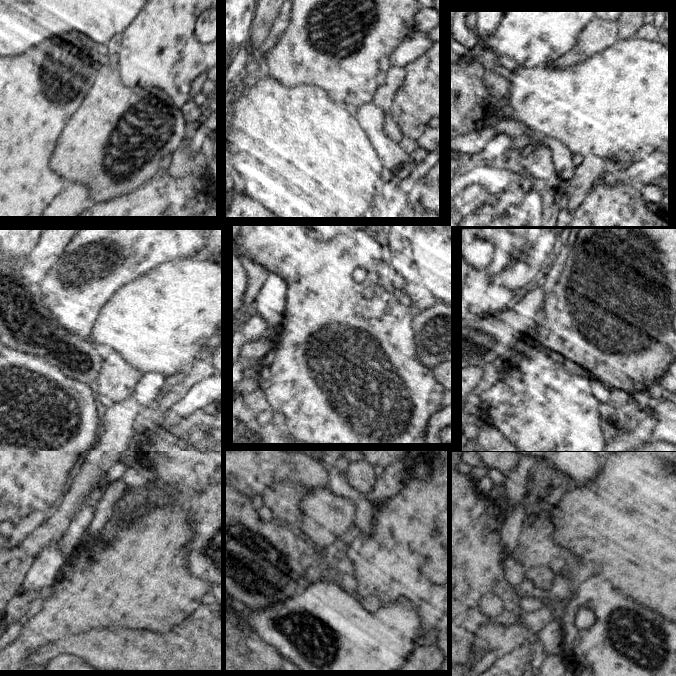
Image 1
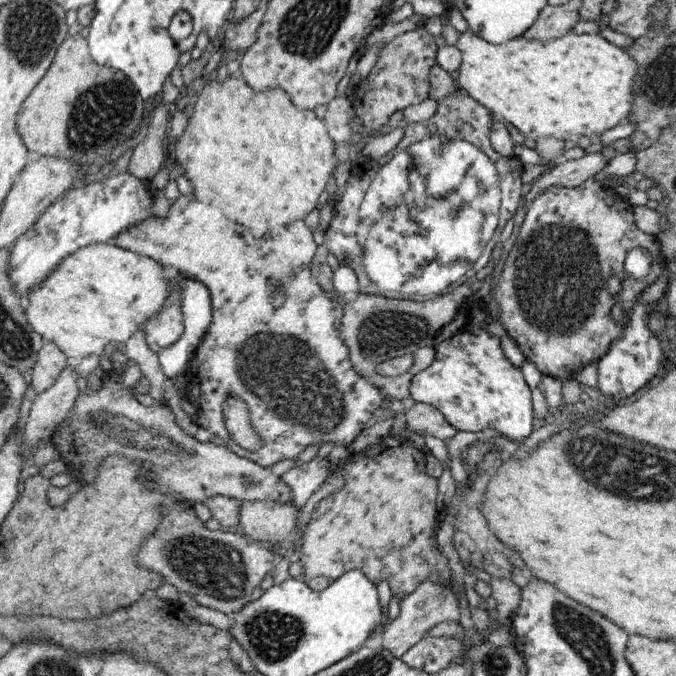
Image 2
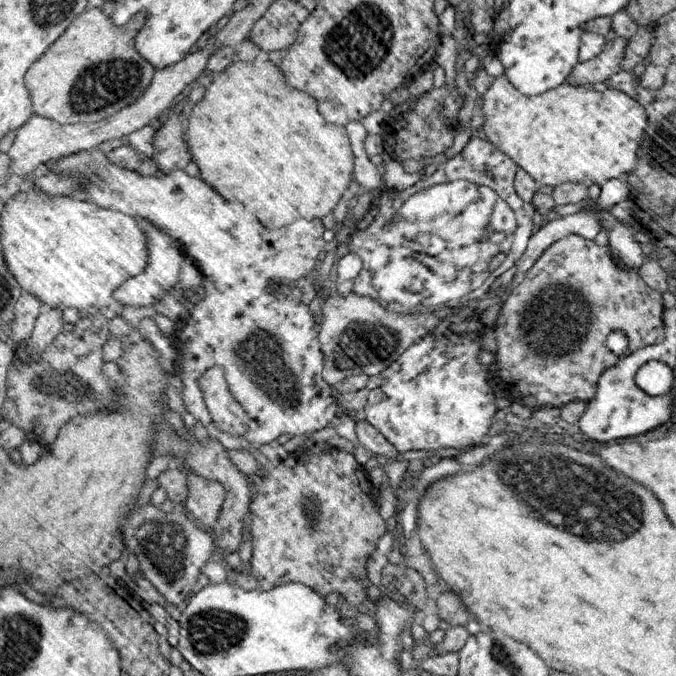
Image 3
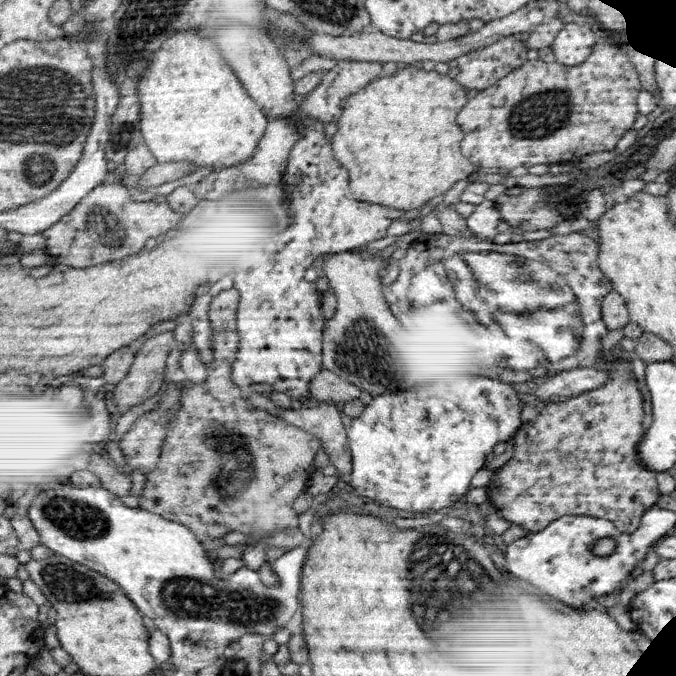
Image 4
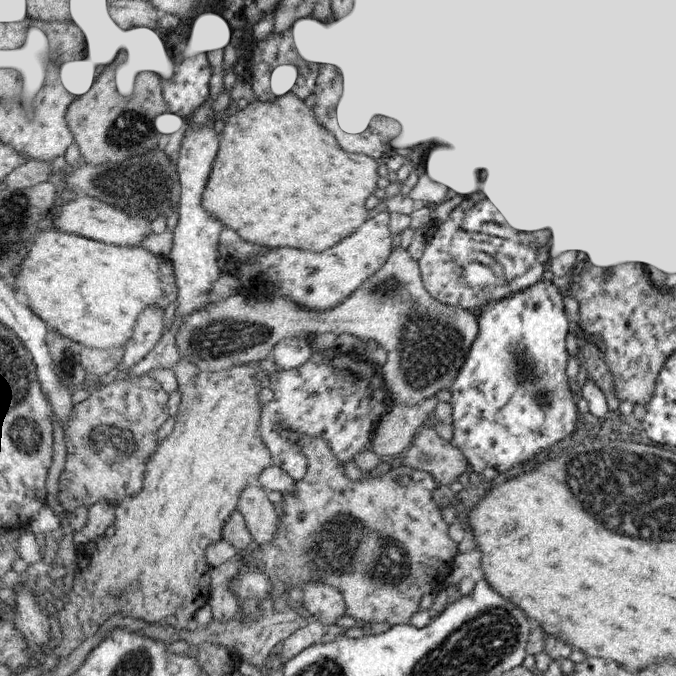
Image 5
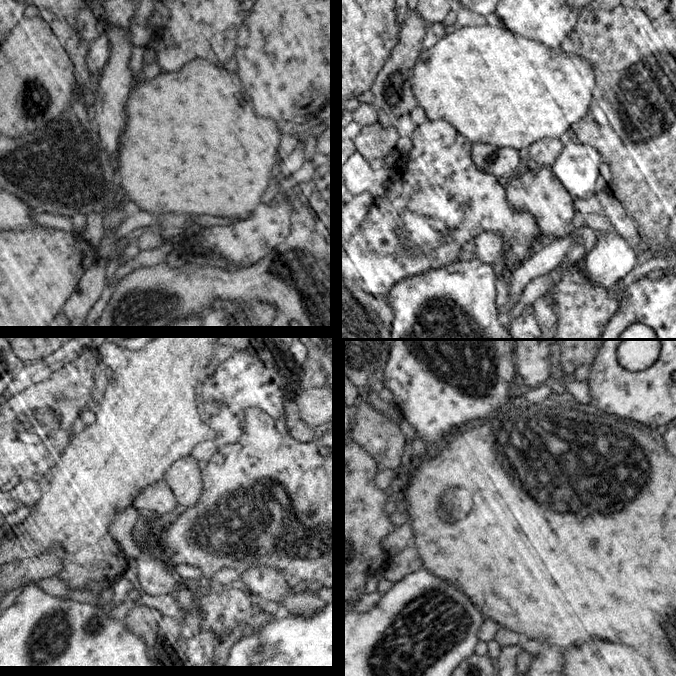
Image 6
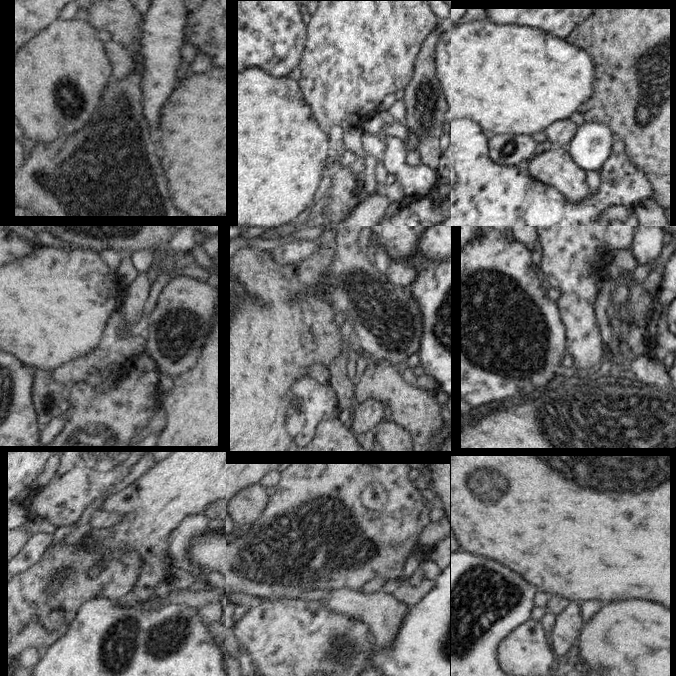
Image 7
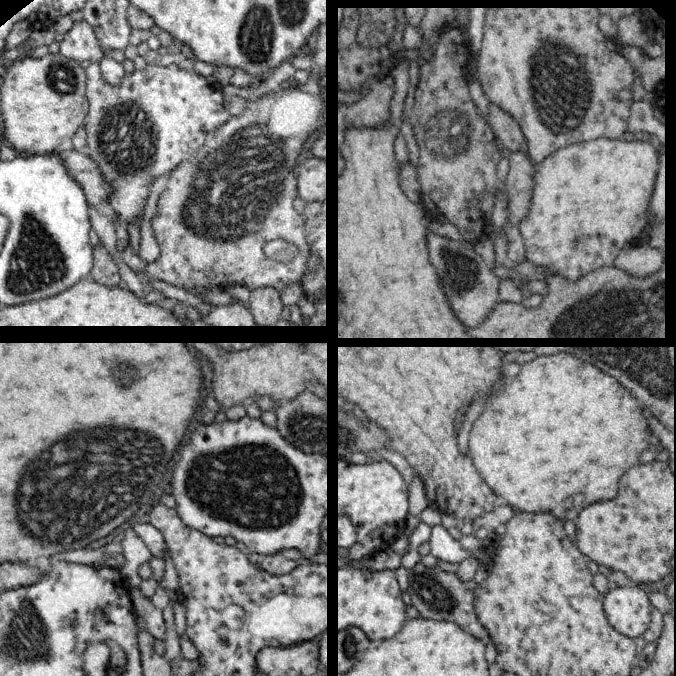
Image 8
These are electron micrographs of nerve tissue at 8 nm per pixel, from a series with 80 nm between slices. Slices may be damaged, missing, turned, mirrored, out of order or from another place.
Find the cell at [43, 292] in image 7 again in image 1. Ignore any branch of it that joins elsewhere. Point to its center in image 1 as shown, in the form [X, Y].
[158, 322]

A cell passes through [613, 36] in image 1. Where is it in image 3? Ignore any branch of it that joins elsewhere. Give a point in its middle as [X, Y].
[596, 70]

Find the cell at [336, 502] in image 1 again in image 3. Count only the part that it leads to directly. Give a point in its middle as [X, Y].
[207, 501]

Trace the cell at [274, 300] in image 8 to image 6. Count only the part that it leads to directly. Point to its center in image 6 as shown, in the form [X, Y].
[317, 406]

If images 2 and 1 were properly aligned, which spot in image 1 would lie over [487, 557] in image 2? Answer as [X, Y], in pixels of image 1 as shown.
[544, 577]

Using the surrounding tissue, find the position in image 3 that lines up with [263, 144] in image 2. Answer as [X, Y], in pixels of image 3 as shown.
[288, 141]

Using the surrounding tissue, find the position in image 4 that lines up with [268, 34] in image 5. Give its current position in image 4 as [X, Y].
[487, 22]

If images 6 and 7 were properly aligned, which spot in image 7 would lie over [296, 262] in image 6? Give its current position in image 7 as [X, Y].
[343, 274]

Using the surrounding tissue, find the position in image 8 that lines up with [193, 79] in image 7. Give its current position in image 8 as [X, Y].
[631, 442]

